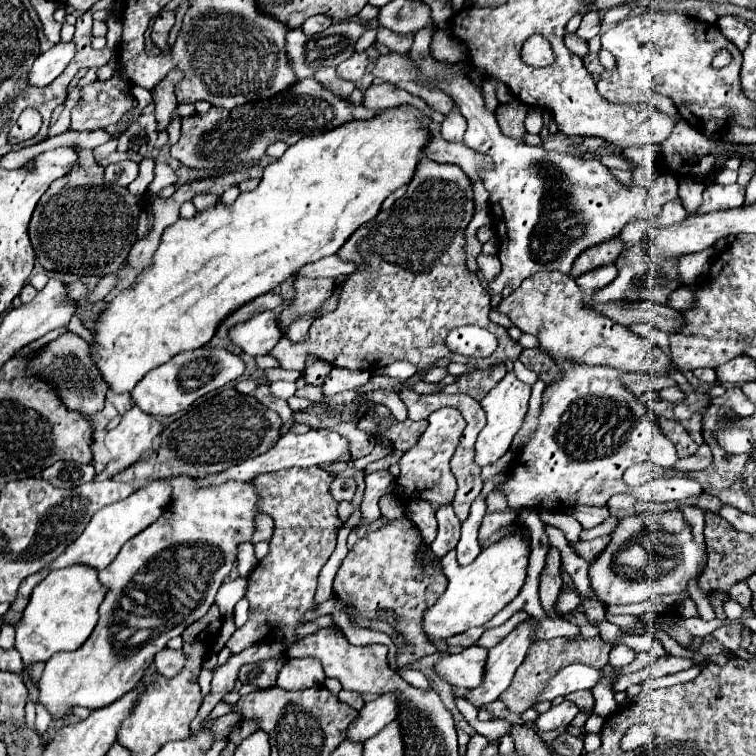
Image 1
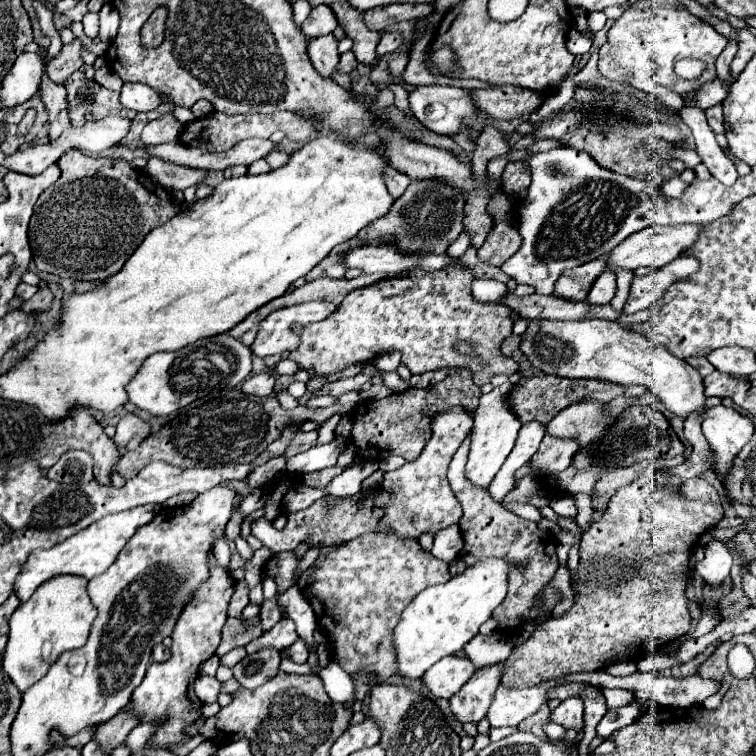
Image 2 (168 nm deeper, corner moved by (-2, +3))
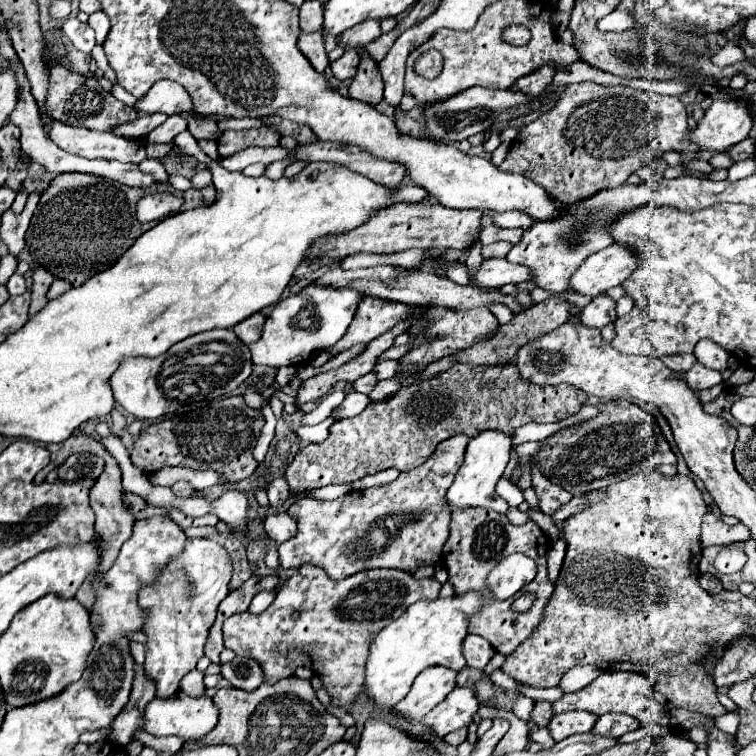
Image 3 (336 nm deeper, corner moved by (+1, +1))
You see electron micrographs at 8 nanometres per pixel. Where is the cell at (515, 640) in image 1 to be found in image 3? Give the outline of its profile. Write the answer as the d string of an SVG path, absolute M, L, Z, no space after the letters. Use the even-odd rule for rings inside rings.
M457 686L441 704L437 704L427 716L423 716L423 722L443 738L453 730L469 726L477 710L479 702L473 690L469 690L469 686Z

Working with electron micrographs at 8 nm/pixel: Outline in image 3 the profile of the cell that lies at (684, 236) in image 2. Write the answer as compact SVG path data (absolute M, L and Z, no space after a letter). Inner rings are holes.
M607 246L605 250L591 254L589 260L583 262L577 274L573 274L573 278L569 280L569 288L593 298L617 284L623 284L625 278L629 278L633 270L637 270L637 264L639 256L631 246Z

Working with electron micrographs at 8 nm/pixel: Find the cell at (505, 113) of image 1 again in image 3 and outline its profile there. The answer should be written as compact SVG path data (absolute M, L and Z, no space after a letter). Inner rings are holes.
M545 66L545 70L537 70L537 74L529 74L529 78L519 78L515 82L515 88L527 96L539 96L553 80L553 76L555 70L549 70L549 66Z

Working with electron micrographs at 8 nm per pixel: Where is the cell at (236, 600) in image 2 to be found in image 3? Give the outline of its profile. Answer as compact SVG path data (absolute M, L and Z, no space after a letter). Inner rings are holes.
M303 564L283 586L283 590L275 596L273 604L261 612L259 616L251 616L247 611L229 616L223 624L223 640L225 646L231 648L237 656L257 658L265 672L265 680L277 682L285 676L291 676L297 666L307 666L313 672L325 678L325 690L331 696L333 706L349 706L357 700L357 696L365 690L365 664L367 654L373 642L373 632L381 632L393 618L397 618L407 606L417 600L429 600L439 596L441 584L435 578L417 580L407 570L361 570L345 580L333 580L321 566ZM345 586L345 592L343 592ZM293 612L299 612L299 618L293 618Z

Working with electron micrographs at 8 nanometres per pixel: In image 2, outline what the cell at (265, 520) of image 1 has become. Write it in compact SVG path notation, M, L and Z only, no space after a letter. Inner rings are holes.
M452 408L450 412L442 412L436 416L436 420L432 420L432 438L426 444L426 448L422 450L422 454L414 462L406 462L402 468L386 472L384 480L380 484L380 492L370 492L370 494L358 492L354 496L342 498L334 506L330 506L326 498L320 498L316 504L312 504L312 508L306 508L302 512L292 512L292 516L288 516L288 524L282 532L274 530L272 522L268 522L266 518L260 518L252 526L252 534L258 540L262 540L262 544L268 546L272 552L288 552L288 550L294 550L302 542L308 544L310 548L316 548L316 546L330 548L330 546L346 544L366 532L396 532L396 536L400 536L400 538L418 538L424 532L436 534L452 524L458 524L460 516L462 516L462 506L458 504L458 500L448 484L446 472L448 472L448 464L450 464L452 456L456 454L456 450L460 448L464 438L470 434L470 430L472 430L472 416L466 410Z

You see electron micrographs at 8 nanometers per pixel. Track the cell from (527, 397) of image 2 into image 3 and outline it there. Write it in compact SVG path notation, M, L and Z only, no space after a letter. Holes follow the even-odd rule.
M513 362L499 364L499 366L455 364L453 368L449 368L447 372L431 380L421 380L421 382L401 388L397 394L393 394L387 400L369 402L369 406L355 418L333 422L333 426L329 428L329 438L325 442L309 444L297 452L297 456L285 470L285 480L291 492L301 492L301 490L311 490L311 488L321 488L327 484L351 482L351 480L363 478L367 474L375 474L385 468L397 468L401 472L413 470L429 460L437 442L443 442L455 434L475 436L481 430L503 430L507 434L515 434L519 426L529 424L529 422L561 422L577 414L581 406L587 404L587 398L589 396L583 390L577 390L569 384L537 386L521 378Z

